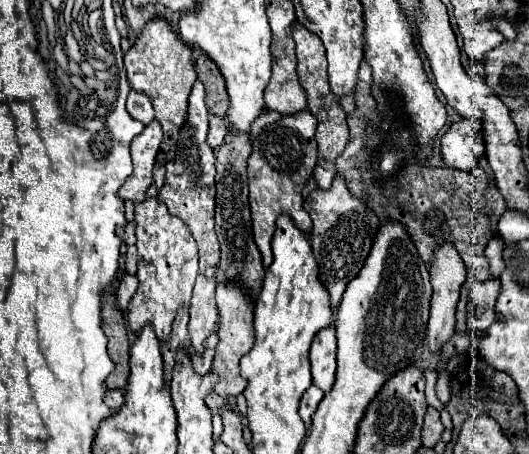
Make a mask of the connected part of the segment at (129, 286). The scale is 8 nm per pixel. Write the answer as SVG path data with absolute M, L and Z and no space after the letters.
M124 272L122 280L120 280L120 286L118 286L118 290L116 290L116 302L118 302L118 308L120 308L122 312L126 312L126 306L128 306L128 302L130 302L130 298L134 296L136 286L138 286L136 276L130 276L130 274Z

